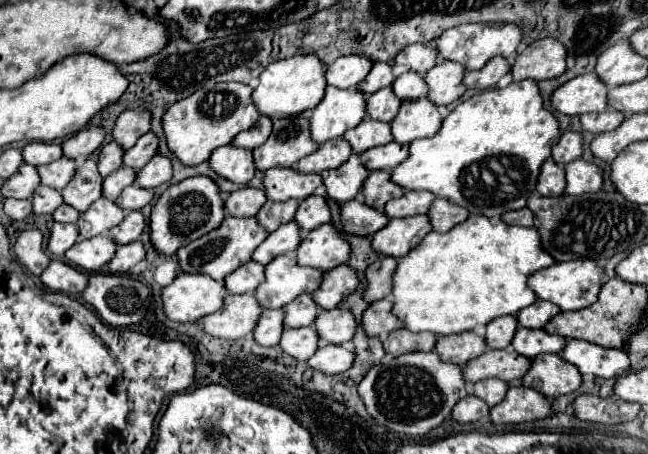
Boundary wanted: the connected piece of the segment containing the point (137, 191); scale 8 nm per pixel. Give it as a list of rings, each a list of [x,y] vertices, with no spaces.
[[[130,185],[128,189],[124,189],[120,193],[116,203],[124,211],[134,211],[134,209],[142,209],[144,205],[148,205],[152,201],[152,197],[154,197],[154,193],[150,189],[144,189],[144,187],[138,187],[138,185]]]

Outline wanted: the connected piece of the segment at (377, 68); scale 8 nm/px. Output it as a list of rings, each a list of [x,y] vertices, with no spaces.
[[[374,63],[372,73],[368,73],[368,77],[360,83],[360,89],[370,95],[370,93],[376,93],[382,87],[392,85],[394,79],[396,77],[392,75],[392,65],[388,65],[388,63]]]

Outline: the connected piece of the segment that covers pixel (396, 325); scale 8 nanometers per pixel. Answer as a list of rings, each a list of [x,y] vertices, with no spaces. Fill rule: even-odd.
[[[380,299],[374,301],[362,315],[362,327],[368,335],[372,337],[388,337],[390,331],[404,327],[404,321],[400,321],[392,313],[392,301],[390,299]]]

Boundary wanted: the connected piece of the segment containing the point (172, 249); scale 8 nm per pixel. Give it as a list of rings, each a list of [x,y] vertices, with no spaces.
[[[190,177],[176,185],[170,185],[150,215],[150,239],[158,253],[174,255],[180,247],[190,241],[200,239],[204,233],[216,229],[224,219],[224,201],[220,197],[220,187],[210,177]]]

